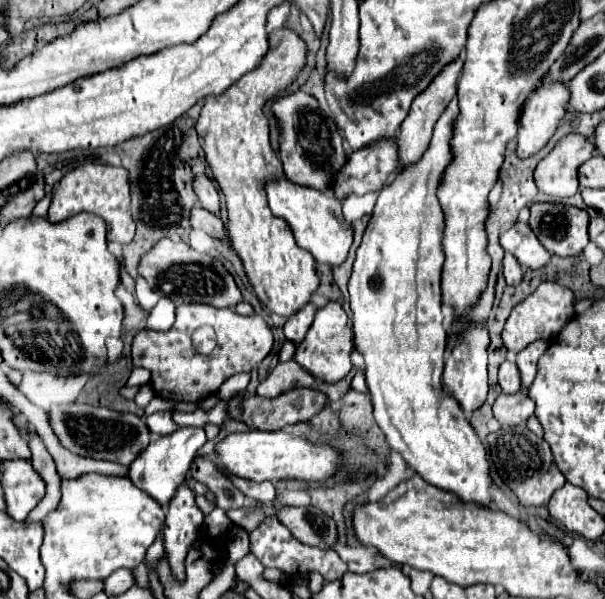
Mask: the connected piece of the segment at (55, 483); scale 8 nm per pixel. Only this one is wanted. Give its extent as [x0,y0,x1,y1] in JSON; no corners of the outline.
[28,430,60,522]

